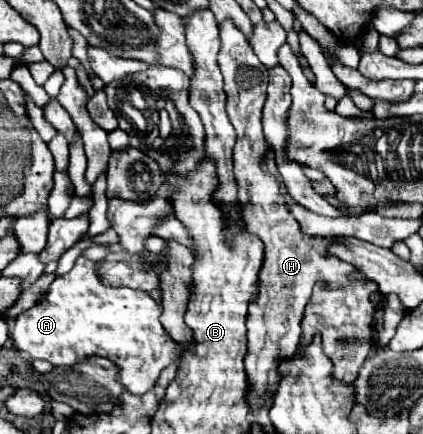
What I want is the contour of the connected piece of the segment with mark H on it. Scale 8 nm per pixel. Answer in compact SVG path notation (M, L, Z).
M231 19L221 21L219 31L219 67L223 73L223 91L227 95L227 115L237 133L233 161L235 179L239 185L239 201L243 205L243 221L247 231L257 235L265 245L265 261L259 271L259 297L249 305L249 351L245 357L245 369L251 383L249 403L251 409L257 409L263 403L263 395L277 389L277 363L281 363L281 359L289 359L289 355L297 351L301 339L301 317L311 297L313 285L317 281L325 281L331 287L343 287L345 283L349 283L349 275L355 271L355 267L327 255L327 247L329 243L333 243L329 237L301 233L299 223L293 219L283 203L279 183L275 181L275 177L261 171L261 159L267 151L261 129L261 109L267 95L269 71L261 65L257 55L251 51L247 37L235 27Z

